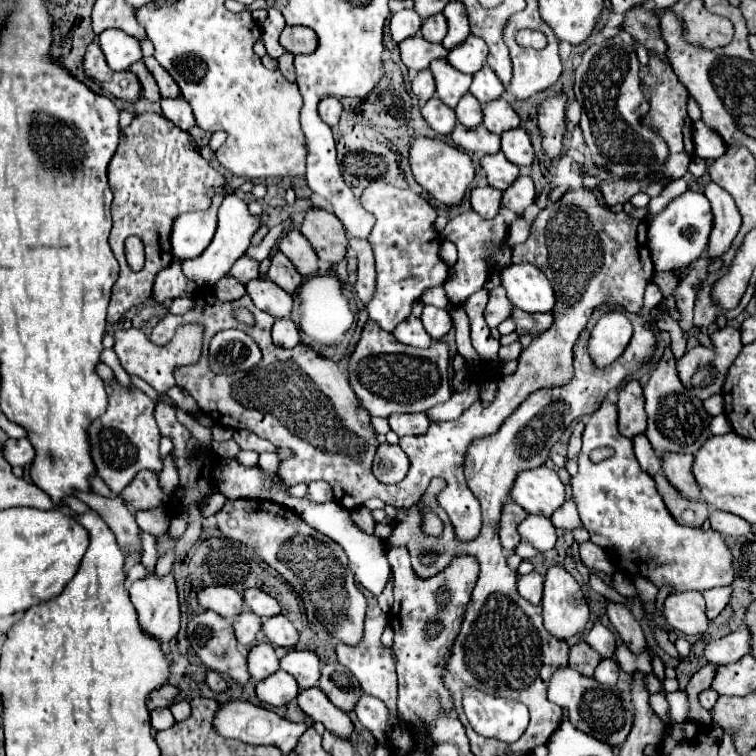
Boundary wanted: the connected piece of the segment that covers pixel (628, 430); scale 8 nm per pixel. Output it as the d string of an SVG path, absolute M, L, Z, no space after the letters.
M629 381L619 393L619 433L633 439L647 429L647 415L643 409L643 389L639 381Z

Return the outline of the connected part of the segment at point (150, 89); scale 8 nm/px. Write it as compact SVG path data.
M137 61L135 65L131 65L129 67L135 75L137 75L137 79L139 79L139 83L141 83L141 91L143 91L143 97L147 97L149 101L159 101L161 99L161 95L159 95L159 89L157 89L157 83L155 83L155 79L153 79L153 75L145 69L145 65L141 63L141 61Z

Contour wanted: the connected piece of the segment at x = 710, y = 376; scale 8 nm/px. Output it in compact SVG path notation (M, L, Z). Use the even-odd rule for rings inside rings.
M729 325L723 327L723 329L713 331L711 341L713 341L713 345L715 345L715 351L703 347L703 345L697 345L697 347L689 349L689 351L677 361L677 375L679 375L681 383L683 383L683 387L685 387L685 389L695 389L695 397L701 399L701 401L705 401L707 397L711 397L713 393L721 393L723 381L725 381L725 377L727 377L727 369L731 367L731 363L737 359L737 355L739 355L741 349L743 349L739 329L729 327Z

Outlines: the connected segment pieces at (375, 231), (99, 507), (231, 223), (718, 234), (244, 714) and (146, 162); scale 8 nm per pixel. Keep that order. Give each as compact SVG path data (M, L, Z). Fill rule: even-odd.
M373 181L361 195L361 205L375 217L375 225L367 237L375 253L377 289L365 311L385 331L393 331L397 323L411 315L411 305L423 291L443 285L449 267L439 257L441 237L435 229L437 213L427 199L409 189L393 187L385 181Z
M93 491L91 493L75 493L75 495L103 517L103 521L115 533L117 543L125 555L141 555L143 553L143 543L139 537L141 529L135 521L135 515L125 507L125 503L119 497L105 499Z
M235 193L225 195L225 199L219 207L219 223L217 223L215 237L213 237L209 249L205 249L205 253L201 253L201 257L183 261L185 277L195 281L197 285L213 285L217 279L225 277L229 273L231 265L245 253L245 249L249 247L249 241L257 229L259 229L259 217L253 217L247 211L247 205Z
M713 181L705 185L703 195L709 199L713 213L713 229L709 235L707 253L709 257L719 257L719 253L723 253L737 235L741 227L741 215L733 197Z
M247 701L223 703L221 709L217 711L217 717L213 723L215 723L217 733L221 733L223 737L237 739L243 743L253 743L253 745L275 745L283 751L283 755L287 755L297 745L297 737L301 737L301 733L305 733L305 729L309 727L303 721L301 723L289 721L289 719L285 719L285 717L281 717L261 705L253 705Z
M143 113L137 115L135 121L121 133L119 147L109 163L109 185L113 191L113 226L109 243L121 267L107 313L107 321L115 325L131 307L141 305L151 297L155 275L173 261L173 221L183 213L209 209L211 199L207 189L225 185L225 177L201 157L197 143L187 131L173 125L163 115ZM129 235L137 235L145 243L145 267L139 273L133 273L125 259L123 241Z

